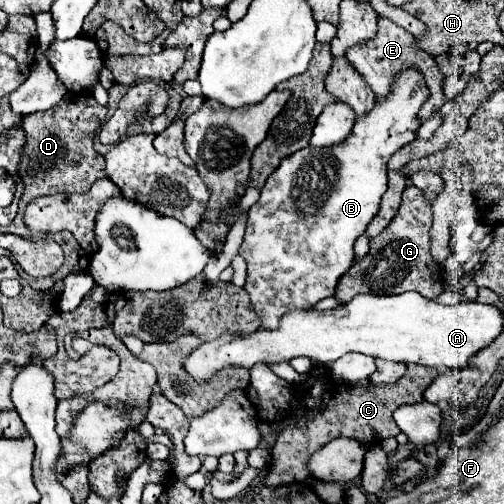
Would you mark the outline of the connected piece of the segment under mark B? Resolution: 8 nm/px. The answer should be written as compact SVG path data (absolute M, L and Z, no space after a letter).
M418 69L398 73L384 99L376 99L374 109L356 117L352 133L338 145L312 147L286 157L282 165L266 179L258 201L248 211L248 225L238 255L248 263L244 289L250 295L252 307L262 319L264 329L276 329L280 317L290 309L310 309L320 299L332 297L340 277L350 269L354 259L354 241L364 235L368 223L380 209L380 199L386 193L386 163L406 143L416 139L420 127L418 111L428 99L428 87Z

